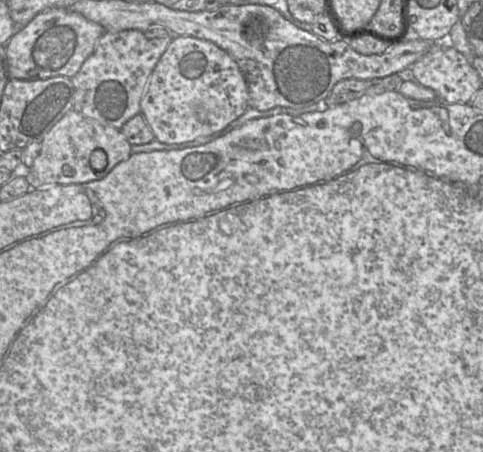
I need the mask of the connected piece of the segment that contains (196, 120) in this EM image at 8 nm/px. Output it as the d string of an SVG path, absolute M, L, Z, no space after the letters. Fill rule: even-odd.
M173 36L171 43L157 62L149 80L147 81L143 97L140 102L140 114L144 117L152 130L155 140L164 144L182 144L195 139L212 135L223 130L233 121L240 118L248 109L248 87L246 80L234 59L224 50L207 40L200 40L194 37Z

